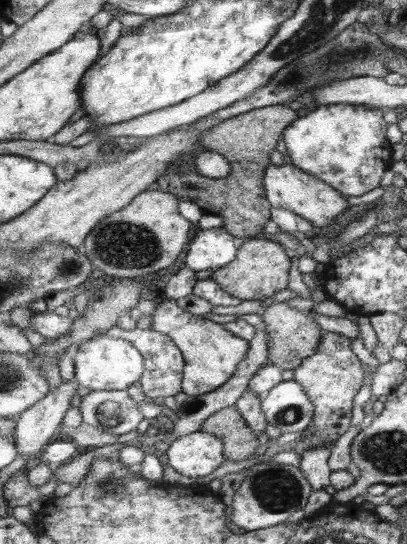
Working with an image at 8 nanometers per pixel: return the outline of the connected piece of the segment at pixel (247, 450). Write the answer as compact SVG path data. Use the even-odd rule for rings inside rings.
M236 406L213 414L203 423L201 432L210 433L223 440L226 458L233 461L251 459L264 440L251 430Z

